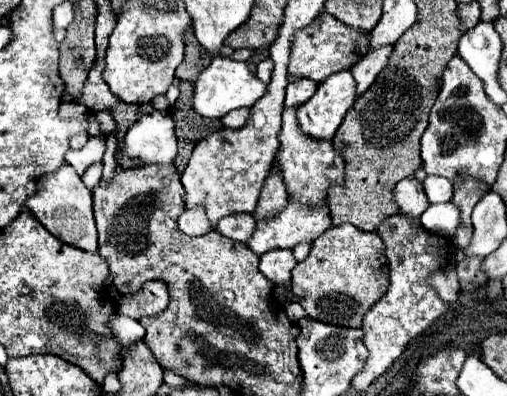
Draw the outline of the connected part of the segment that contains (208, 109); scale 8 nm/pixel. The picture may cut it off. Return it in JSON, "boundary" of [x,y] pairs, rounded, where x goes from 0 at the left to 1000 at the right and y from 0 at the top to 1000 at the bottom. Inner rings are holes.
{"boundary":[[[422,146],[418,162],[383,207],[383,278],[406,298],[438,298],[465,273],[493,273],[517,247],[525,212],[513,207],[485,167],[485,157],[465,157],[458,146]]]}

